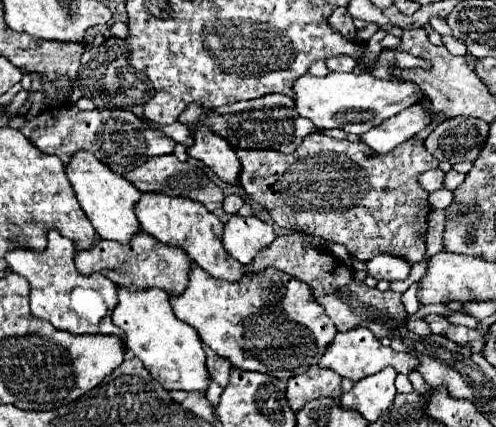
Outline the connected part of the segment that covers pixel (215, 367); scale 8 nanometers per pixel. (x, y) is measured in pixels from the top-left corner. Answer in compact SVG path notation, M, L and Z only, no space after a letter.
M203 344L203 350L207 354L207 370L209 370L209 378L213 378L221 388L227 386L229 382L229 370L231 370L231 362L223 360L221 356L217 356L211 348L207 348Z

